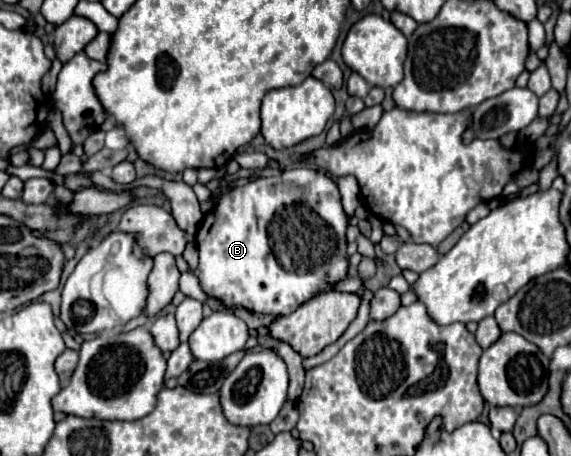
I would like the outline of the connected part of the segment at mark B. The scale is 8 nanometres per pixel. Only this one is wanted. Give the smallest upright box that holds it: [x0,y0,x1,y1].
[194,168,350,316]

